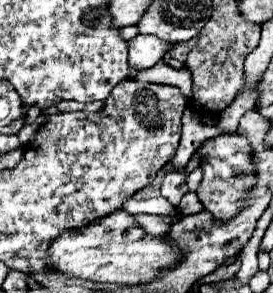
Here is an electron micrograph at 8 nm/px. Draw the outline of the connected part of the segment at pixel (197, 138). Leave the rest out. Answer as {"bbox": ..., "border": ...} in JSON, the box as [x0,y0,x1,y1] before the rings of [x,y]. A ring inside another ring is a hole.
{"bbox":[173,107,223,165],"border":[[[187,107],[185,113],[183,113],[183,135],[181,135],[181,143],[179,143],[179,149],[173,157],[173,165],[185,165],[193,153],[207,141],[207,139],[213,139],[217,135],[223,135],[223,129],[215,127],[215,125],[203,125],[197,117],[197,113]]]}

